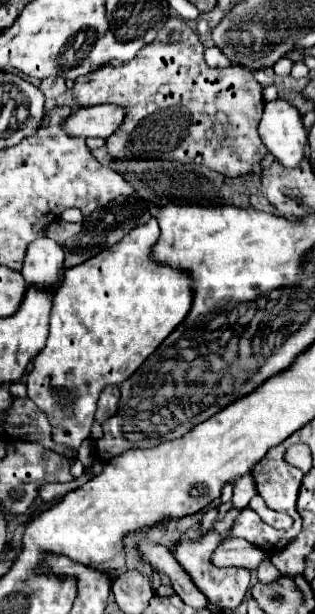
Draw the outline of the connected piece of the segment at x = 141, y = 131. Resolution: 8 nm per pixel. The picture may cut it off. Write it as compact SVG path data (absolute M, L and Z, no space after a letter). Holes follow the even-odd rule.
M172 17L168 19L168 23L158 31L156 39L148 45L144 45L138 55L130 61L112 61L108 63L108 67L102 67L100 71L94 71L92 75L84 75L80 79L74 81L74 87L72 87L72 99L80 105L80 107L90 107L90 105L100 105L100 103L114 103L118 107L124 109L124 121L122 125L110 135L106 137L106 149L108 149L108 155L114 157L114 159L168 159L168 161L176 161L176 163L184 163L184 165L204 165L208 169L214 169L226 177L240 177L240 175L246 175L252 171L254 165L258 165L270 151L268 147L262 143L260 135L258 135L258 123L260 123L260 115L262 115L262 109L264 109L264 99L262 99L262 87L260 83L252 77L252 73L246 69L246 67L240 67L240 65L230 65L226 69L212 69L206 65L204 61L204 45L198 37L198 33L180 17ZM170 31L180 31L182 33L182 39L178 43L172 43L168 39L168 33Z

